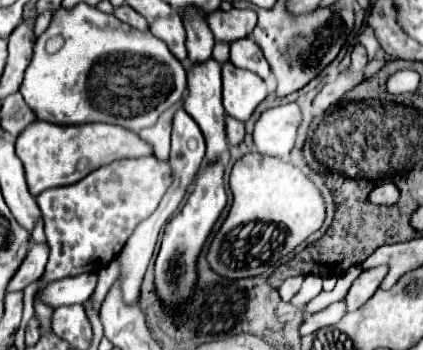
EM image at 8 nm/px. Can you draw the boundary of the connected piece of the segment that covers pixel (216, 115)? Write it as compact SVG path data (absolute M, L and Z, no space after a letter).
M213 58L201 62L201 64L187 64L187 82L189 82L189 94L187 100L183 102L183 108L187 108L187 114L197 120L205 142L207 142L207 154L205 162L215 162L217 158L223 156L223 152L229 150L227 138L225 138L225 110L221 104L221 64Z

